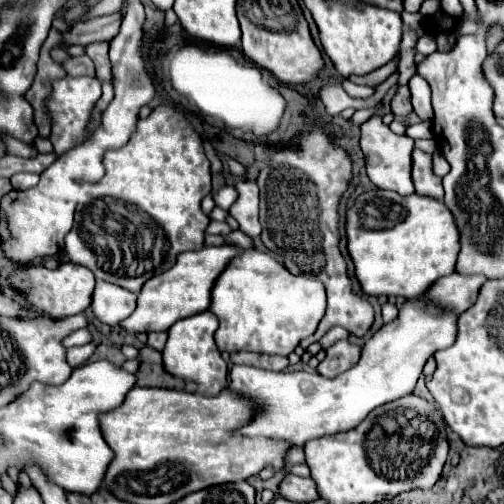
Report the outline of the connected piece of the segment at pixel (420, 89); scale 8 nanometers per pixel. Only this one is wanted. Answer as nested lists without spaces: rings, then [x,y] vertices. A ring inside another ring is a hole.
[[[414,74],[408,82],[410,90],[412,90],[412,106],[414,106],[414,112],[420,116],[420,120],[432,120],[434,118],[434,110],[432,110],[432,104],[430,104],[430,86],[428,82]]]

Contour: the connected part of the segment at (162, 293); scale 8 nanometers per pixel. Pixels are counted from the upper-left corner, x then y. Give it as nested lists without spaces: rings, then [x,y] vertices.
[[[222,244],[222,246],[204,246],[198,252],[186,252],[180,254],[176,264],[166,270],[166,274],[160,274],[158,278],[152,278],[142,286],[138,294],[138,306],[136,310],[120,322],[120,326],[128,332],[166,332],[176,320],[204,312],[210,306],[210,290],[214,286],[214,280],[218,274],[226,268],[226,264],[238,254],[234,246]]]

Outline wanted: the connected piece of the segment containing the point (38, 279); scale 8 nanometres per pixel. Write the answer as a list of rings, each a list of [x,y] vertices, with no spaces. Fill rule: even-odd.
[[[64,262],[56,270],[48,270],[44,266],[26,266],[14,272],[10,282],[14,288],[18,288],[28,296],[34,310],[44,310],[54,320],[84,312],[90,306],[90,296],[96,286],[94,274],[90,274],[90,270],[86,270],[84,266],[78,266],[72,262]]]

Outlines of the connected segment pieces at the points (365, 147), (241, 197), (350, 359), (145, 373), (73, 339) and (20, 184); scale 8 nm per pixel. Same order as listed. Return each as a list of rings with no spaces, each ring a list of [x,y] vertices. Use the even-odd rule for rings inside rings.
[[[372,116],[362,126],[362,152],[366,156],[366,174],[382,190],[398,192],[400,196],[414,194],[414,182],[412,182],[412,150],[414,140],[410,136],[398,136],[388,126],[384,126],[380,116]]]
[[[242,180],[236,184],[238,200],[230,206],[230,214],[238,220],[240,230],[252,238],[260,236],[262,226],[258,222],[258,186],[256,182]]]
[[[340,340],[326,350],[326,358],[318,364],[318,374],[326,378],[336,378],[344,370],[352,368],[360,358],[360,346],[350,340]]]
[[[144,346],[140,350],[140,368],[136,372],[136,384],[138,386],[152,386],[152,388],[176,388],[182,390],[184,388],[184,380],[176,380],[174,386],[174,376],[170,376],[164,368],[162,368],[162,356],[158,350]]]
[[[85,327],[68,335],[66,338],[63,339],[62,344],[66,348],[70,348],[72,346],[84,345],[90,343],[91,341],[92,336],[89,330]]]
[[[22,172],[22,174],[14,174],[10,178],[12,182],[12,188],[14,190],[26,190],[26,188],[32,188],[38,184],[38,174],[30,174],[30,172]]]

